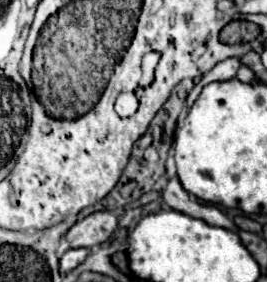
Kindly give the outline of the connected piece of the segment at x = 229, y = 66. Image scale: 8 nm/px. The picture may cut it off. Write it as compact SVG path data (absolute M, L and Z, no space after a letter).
M225 59L225 61L217 63L217 65L215 65L209 73L205 73L203 79L193 87L193 91L191 91L189 97L187 97L187 107L193 105L193 101L197 99L199 91L201 91L205 85L209 85L209 83L213 83L213 81L231 81L231 79L235 79L239 67L241 67L241 61L239 61L239 59Z

